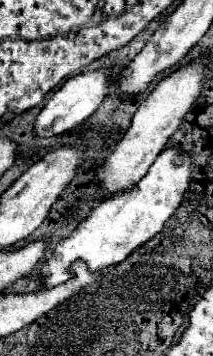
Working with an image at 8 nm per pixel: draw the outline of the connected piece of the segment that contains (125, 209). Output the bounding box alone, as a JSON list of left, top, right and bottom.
[39,148,193,288]

